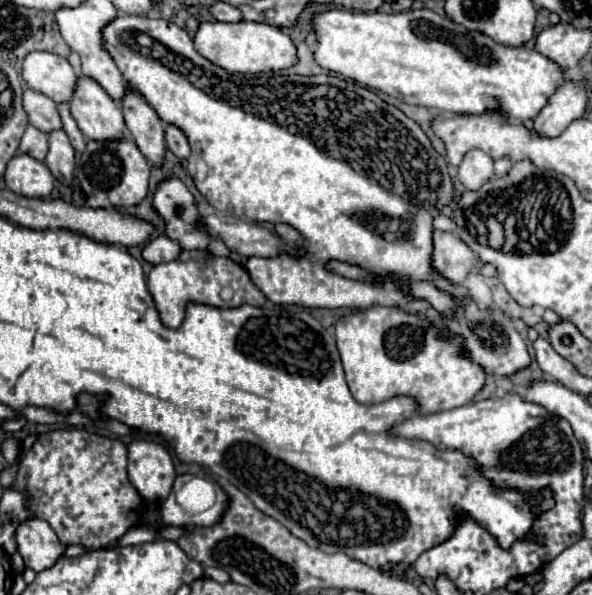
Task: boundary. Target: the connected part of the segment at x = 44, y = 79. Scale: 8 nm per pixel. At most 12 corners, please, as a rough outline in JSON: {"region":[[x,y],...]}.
{"region":[[32,51],[22,61],[30,89],[60,103],[78,77],[66,57]]}

